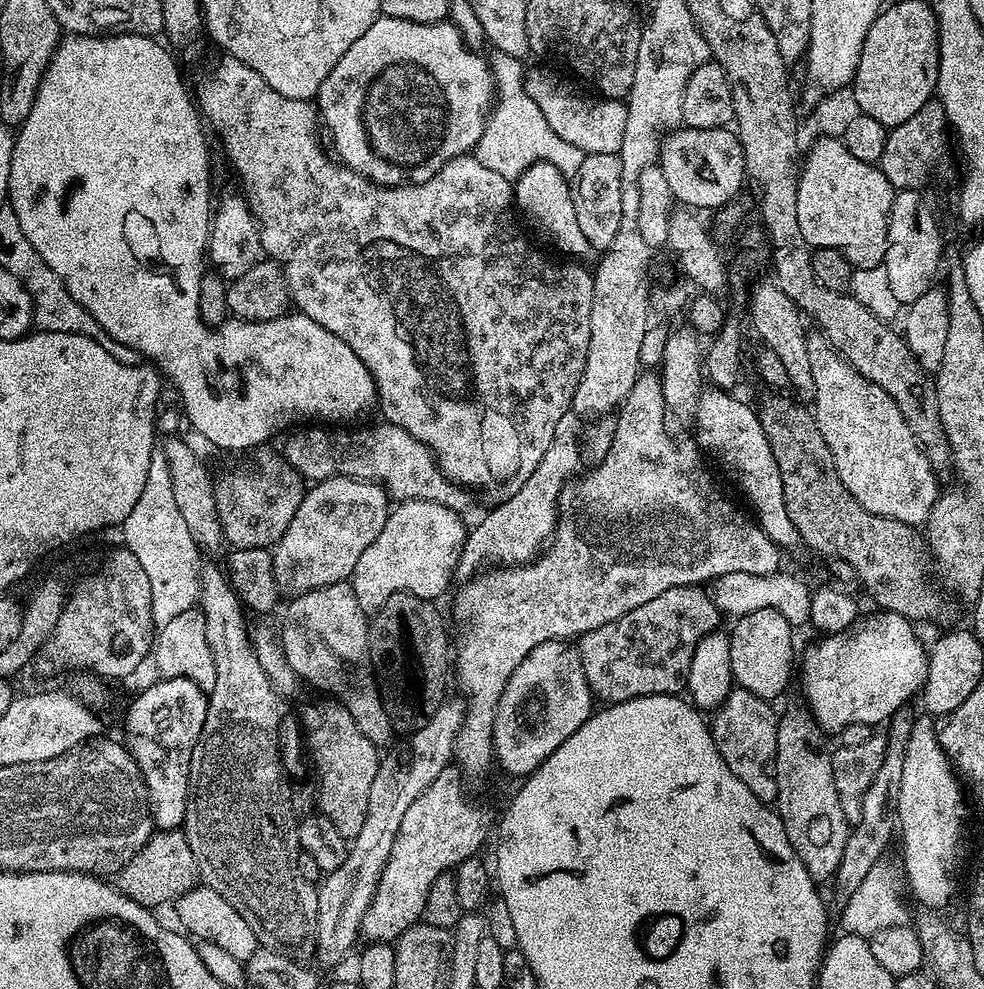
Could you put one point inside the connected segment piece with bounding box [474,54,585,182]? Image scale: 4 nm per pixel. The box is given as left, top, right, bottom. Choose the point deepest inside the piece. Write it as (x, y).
(516, 135)

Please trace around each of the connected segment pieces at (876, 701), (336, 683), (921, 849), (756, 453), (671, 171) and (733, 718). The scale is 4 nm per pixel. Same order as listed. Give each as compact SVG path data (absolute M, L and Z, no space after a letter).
M893 612L873 613L865 620L857 619L845 632L821 635L817 644L805 650L804 661L799 661L798 680L800 676L804 683L806 707L813 720L829 733L839 733L851 723L883 725L924 687L928 653L912 629L913 621Z
M351 583L315 588L301 596L291 597L287 602L288 609L284 612L280 632L278 628L278 639L294 674L303 683L305 680L324 692L333 692L336 695L333 697L350 710L354 726L358 726L372 744L387 745L393 739L394 720L378 687L372 655L368 652L370 620L362 606L358 606L358 594L354 594Z
M916 718L913 722L913 730L909 736L908 745L905 748L905 761L902 769L902 782L901 789L898 793L898 802L896 808L896 815L898 817L898 840L904 843L904 864L902 860L902 872L906 877L907 887L921 900L923 907L928 910L940 910L942 906L952 896L952 891L956 888L956 867L960 864L960 847L964 844L964 819L968 816L968 808L964 805L964 792L965 789L962 787L961 777L958 775L955 768L953 768L950 761L948 761L948 755L942 750L940 745L940 738L937 729L932 728L933 721L931 719L922 720L922 718Z
M713 386L700 390L700 401L696 407L694 439L705 453L708 452L732 475L734 483L740 487L742 495L748 499L751 515L760 529L769 536L781 550L787 550L801 543L798 530L786 512L782 477L774 453L767 441L757 409L751 408L744 400L739 400L731 391Z
M677 127L671 134L665 135L658 163L662 174L666 174L666 186L670 186L673 201L692 210L720 210L731 205L740 187L746 184L744 151L735 131L727 127Z
M733 687L732 693L720 703L710 716L710 727L714 746L718 746L718 754L722 754L724 761L738 774L742 782L752 793L759 798L763 804L775 805L778 794L778 782L776 781L776 726L778 723L777 713L772 713L773 705L760 696L750 694L745 688Z

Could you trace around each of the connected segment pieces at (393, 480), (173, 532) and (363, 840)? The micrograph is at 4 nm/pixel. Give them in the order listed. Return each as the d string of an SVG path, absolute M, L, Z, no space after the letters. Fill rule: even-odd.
M380 422L377 428L368 428L365 432L344 431L348 430L332 431L320 426L293 431L284 444L283 459L308 482L319 482L334 475L352 476L361 482L380 485L396 502L425 500L438 502L438 506L446 506L455 512L465 511L469 489L452 483L441 472L432 451L418 442L418 438L406 434L406 430Z
M163 450L152 453L150 470L146 473L146 487L134 505L134 510L124 520L123 547L138 560L138 566L146 570L152 599L152 623L157 629L166 626L177 614L197 607L200 599L201 549L190 538L186 522L174 503L174 482L170 482L170 466Z
M445 699L431 718L419 728L409 731L405 740L397 739L380 757L378 774L370 786L370 802L366 802L366 822L356 836L351 837L348 857L338 870L327 873L319 881L320 911L316 913L315 943L328 960L336 960L360 936L360 923L376 893L378 882L390 854L398 826L406 810L453 763L458 730L464 721L465 701Z

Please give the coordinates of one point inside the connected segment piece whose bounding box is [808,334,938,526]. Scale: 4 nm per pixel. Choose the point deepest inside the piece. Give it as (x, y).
(879, 460)

